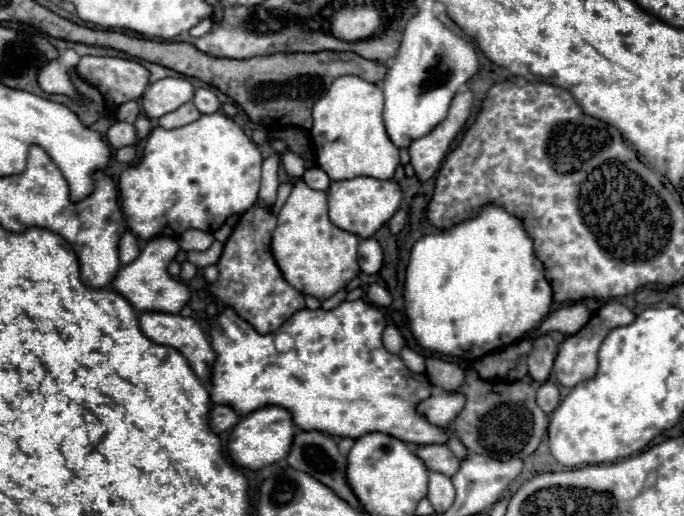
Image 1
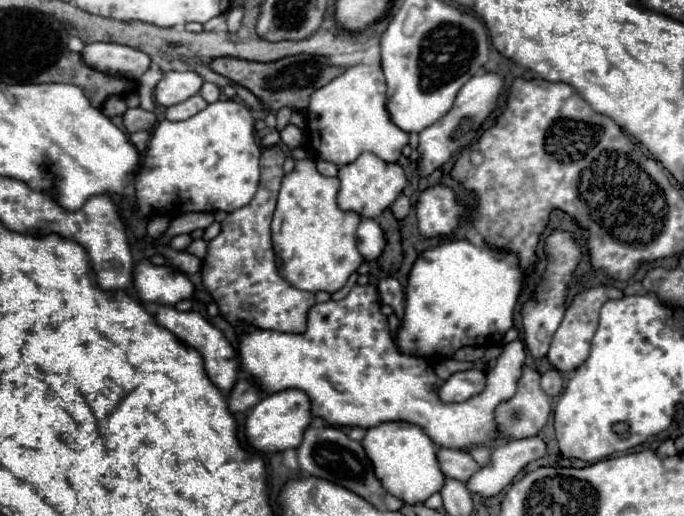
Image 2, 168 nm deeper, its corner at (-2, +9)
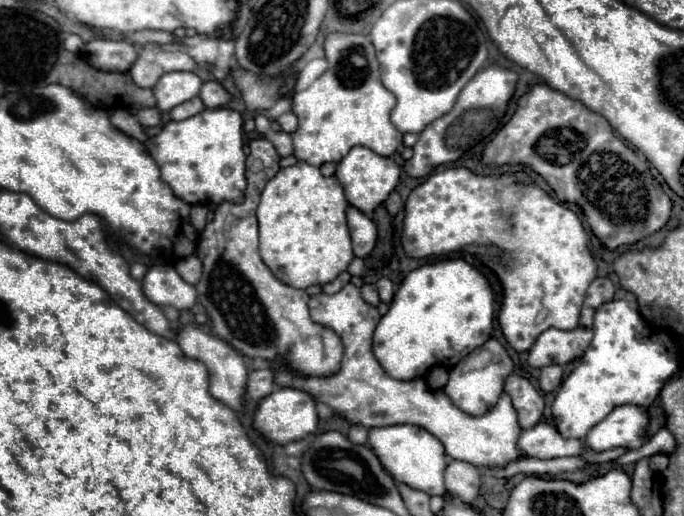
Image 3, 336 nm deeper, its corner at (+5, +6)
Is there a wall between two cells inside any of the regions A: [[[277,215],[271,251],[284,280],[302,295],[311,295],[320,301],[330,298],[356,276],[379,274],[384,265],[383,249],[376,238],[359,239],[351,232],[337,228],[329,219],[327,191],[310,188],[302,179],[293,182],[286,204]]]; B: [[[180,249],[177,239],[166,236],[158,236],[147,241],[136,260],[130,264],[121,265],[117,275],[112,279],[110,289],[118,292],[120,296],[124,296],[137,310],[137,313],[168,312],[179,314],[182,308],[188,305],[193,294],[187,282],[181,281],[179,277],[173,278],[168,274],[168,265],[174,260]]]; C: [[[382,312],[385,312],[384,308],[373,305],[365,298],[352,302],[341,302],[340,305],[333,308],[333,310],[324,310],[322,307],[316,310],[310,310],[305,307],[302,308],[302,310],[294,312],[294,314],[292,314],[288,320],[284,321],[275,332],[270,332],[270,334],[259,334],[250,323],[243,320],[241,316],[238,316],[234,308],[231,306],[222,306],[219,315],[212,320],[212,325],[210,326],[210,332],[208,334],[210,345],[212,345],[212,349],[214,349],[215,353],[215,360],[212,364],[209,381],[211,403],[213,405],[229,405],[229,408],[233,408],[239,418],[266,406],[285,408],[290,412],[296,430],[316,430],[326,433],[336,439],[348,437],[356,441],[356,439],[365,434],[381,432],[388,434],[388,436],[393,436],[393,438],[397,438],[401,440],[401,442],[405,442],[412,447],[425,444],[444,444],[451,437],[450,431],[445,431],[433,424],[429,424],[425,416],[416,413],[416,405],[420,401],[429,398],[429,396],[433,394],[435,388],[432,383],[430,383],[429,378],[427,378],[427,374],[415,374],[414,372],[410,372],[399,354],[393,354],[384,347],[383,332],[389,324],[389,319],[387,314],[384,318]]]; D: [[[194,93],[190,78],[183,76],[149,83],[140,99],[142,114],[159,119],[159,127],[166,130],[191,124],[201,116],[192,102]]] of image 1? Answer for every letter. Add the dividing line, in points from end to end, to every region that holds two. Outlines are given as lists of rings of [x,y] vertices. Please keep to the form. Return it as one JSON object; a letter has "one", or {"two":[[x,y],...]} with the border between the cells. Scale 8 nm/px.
{"A":{"two":[[360,239],[356,248],[356,259],[361,273]]},"B":"one","C":"one","D":{"two":[[191,101],[182,103],[158,118]]}}

